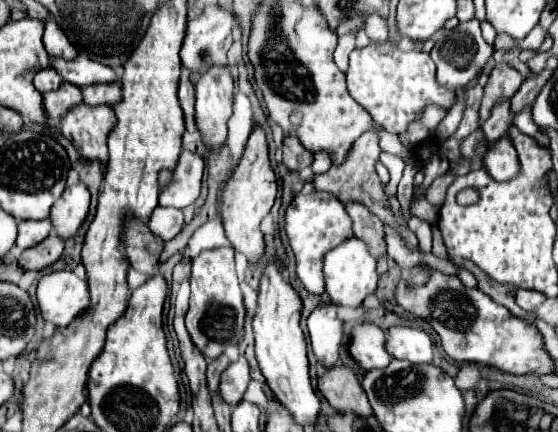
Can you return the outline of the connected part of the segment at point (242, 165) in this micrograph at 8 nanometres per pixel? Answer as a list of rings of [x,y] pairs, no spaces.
[[[261,124],[253,126],[253,132],[247,140],[243,158],[239,160],[233,180],[227,182],[223,202],[225,206],[221,208],[221,218],[225,226],[225,234],[235,248],[235,252],[245,254],[251,262],[255,258],[261,258],[265,244],[263,244],[263,234],[259,230],[261,220],[269,214],[273,202],[275,202],[275,192],[277,192],[277,176],[269,164],[269,154],[267,154],[267,140],[265,140],[265,130]]]

